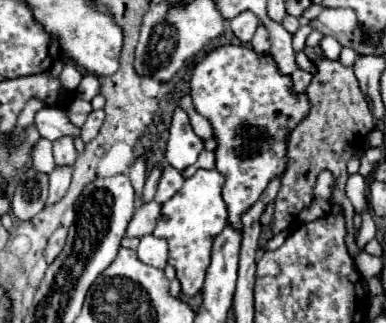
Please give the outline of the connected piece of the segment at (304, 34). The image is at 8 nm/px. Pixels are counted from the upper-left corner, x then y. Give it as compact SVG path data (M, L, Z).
M304 24L304 26L300 26L300 30L294 34L294 38L292 38L292 46L294 46L294 52L300 52L300 50L304 50L304 42L306 42L306 38L308 38L308 34L312 32L312 28L308 26L308 24Z

